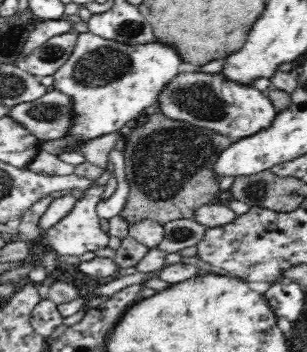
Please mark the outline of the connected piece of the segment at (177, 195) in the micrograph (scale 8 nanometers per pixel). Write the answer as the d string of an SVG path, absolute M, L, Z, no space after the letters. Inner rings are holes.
M162 112L150 114L142 125L126 136L125 177L130 196L120 216L130 225L140 220L154 220L161 225L181 218L192 219L196 208L215 201L220 193L220 178L213 171L220 153L232 144L216 131L172 120Z

